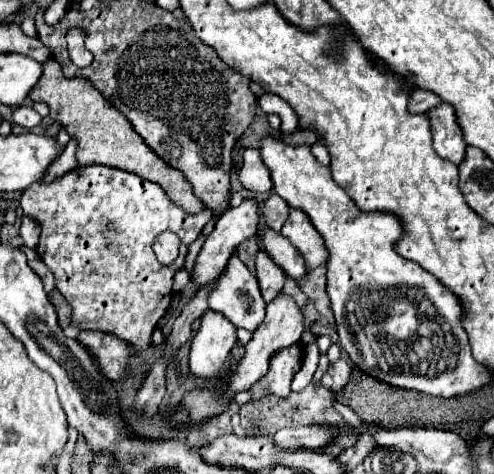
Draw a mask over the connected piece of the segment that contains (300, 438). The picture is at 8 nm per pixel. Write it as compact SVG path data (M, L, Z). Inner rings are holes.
M302 426L302 428L282 428L274 434L276 446L280 450L296 450L296 448L310 448L310 450L322 450L328 446L334 438L336 430L328 426Z

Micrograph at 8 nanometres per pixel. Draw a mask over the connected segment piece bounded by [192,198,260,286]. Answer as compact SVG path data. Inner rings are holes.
M244 198L240 206L228 208L224 214L220 214L214 232L206 238L206 242L204 242L204 246L202 246L202 250L200 250L198 258L196 258L196 266L194 266L194 272L192 272L192 280L198 286L204 286L204 284L212 282L226 268L228 258L238 248L238 244L242 244L248 238L256 236L256 232L258 232L258 220L260 220L260 214L258 214L258 204L256 204L254 198Z

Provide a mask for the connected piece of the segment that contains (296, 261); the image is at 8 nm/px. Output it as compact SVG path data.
M274 230L260 232L260 246L274 258L274 262L278 266L282 266L282 270L286 270L286 274L290 278L294 278L294 280L306 280L308 278L308 268L306 268L304 258L278 232L274 232Z

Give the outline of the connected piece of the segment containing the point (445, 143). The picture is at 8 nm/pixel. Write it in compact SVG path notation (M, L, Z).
M440 104L428 112L432 134L434 134L434 150L440 158L452 160L458 164L464 158L464 134L456 126L456 112L448 104Z

